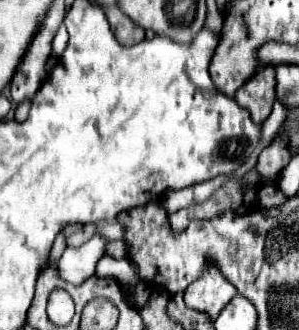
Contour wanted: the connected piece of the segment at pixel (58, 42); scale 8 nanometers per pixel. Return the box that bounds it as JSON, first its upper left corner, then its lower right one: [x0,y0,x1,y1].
[53,24,69,52]

